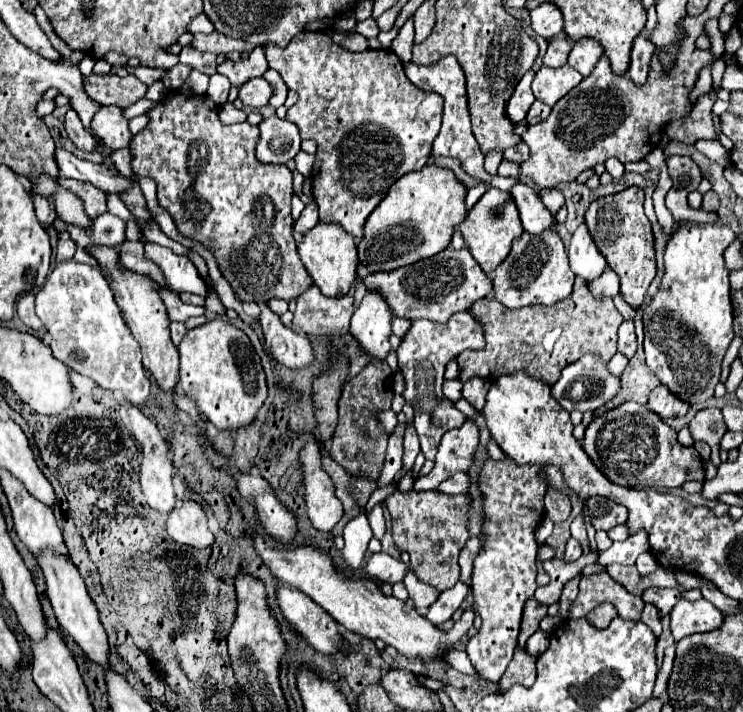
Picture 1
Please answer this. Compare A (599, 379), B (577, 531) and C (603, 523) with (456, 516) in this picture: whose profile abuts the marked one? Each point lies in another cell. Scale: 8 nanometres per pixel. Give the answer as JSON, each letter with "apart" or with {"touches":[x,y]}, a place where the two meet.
{"A":"apart","B":"apart","C":"apart"}

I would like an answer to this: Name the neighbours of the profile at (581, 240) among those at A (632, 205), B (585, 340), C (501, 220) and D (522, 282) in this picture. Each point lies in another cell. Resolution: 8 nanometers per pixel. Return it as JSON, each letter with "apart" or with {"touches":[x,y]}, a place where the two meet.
{"A":{"touches":[596,245]},"B":{"touches":[582,278]},"C":"apart","D":{"touches":[569,265]}}

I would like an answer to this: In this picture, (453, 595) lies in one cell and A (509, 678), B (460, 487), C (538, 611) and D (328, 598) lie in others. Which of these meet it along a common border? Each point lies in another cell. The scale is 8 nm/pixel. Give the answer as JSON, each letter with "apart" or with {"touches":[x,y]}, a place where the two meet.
{"A":"apart","B":"apart","C":"apart","D":{"touches":[430,621]}}

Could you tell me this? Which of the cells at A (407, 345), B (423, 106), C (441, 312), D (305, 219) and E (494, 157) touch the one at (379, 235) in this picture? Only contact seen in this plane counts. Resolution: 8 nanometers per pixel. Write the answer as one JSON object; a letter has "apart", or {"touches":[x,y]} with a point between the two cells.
{"A":"apart","B":{"touches":[385,196]},"C":{"touches":[412,263]},"D":"apart","E":"apart"}

